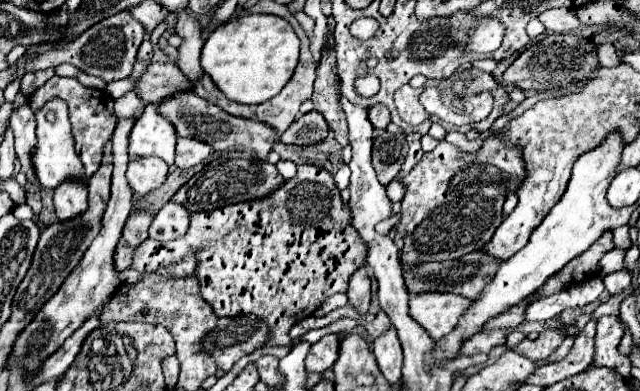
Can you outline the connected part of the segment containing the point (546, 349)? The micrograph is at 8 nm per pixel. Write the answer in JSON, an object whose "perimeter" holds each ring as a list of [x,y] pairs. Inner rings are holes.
{"perimeter":[[[557,328],[557,330],[545,330],[545,332],[541,332],[539,334],[539,338],[537,340],[523,340],[523,342],[519,342],[513,350],[515,352],[519,352],[519,354],[523,354],[523,356],[527,356],[529,360],[543,360],[543,358],[547,358],[561,342],[563,342],[563,328]]]}

